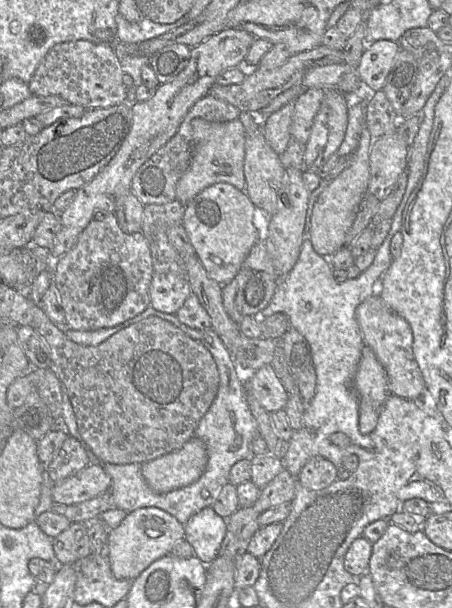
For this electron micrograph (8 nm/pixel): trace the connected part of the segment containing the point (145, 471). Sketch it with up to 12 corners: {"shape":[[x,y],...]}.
{"shape":[[205,443],[142,463],[157,493],[196,482],[208,462]]}

